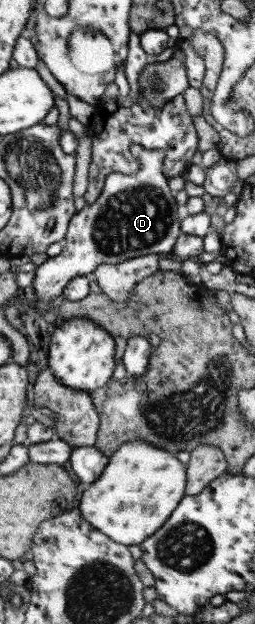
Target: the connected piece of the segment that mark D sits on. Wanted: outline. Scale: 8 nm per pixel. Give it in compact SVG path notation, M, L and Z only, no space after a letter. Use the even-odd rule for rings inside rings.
M141 145L131 146L129 150L141 162L139 171L133 176L120 172L106 175L95 203L86 204L73 215L61 253L49 257L34 270L33 291L43 303L51 303L55 297L62 295L65 286L74 277L90 278L99 264L117 263L151 254L171 256L181 231L177 219L176 192L169 188L168 178L162 169L165 152L149 150Z

